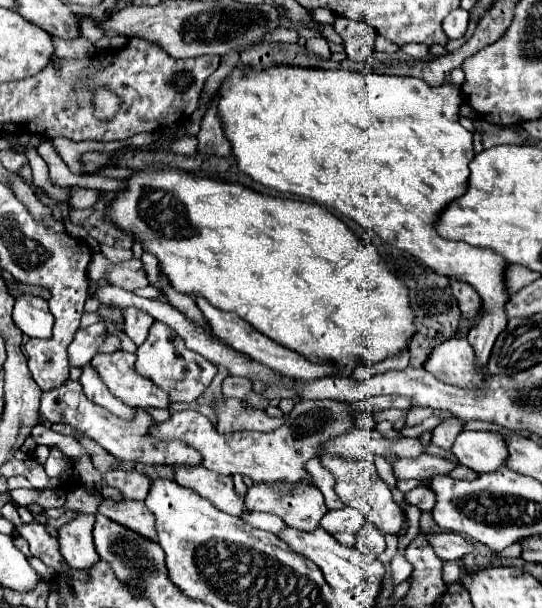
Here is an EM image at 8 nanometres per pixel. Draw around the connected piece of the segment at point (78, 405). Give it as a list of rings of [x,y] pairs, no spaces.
[[[67,379],[63,385],[49,389],[41,395],[41,409],[39,413],[49,419],[51,423],[67,423],[71,427],[75,427],[77,431],[89,435],[91,439],[95,439],[105,451],[109,451],[113,457],[117,459],[137,459],[141,463],[157,463],[157,465],[175,465],[175,463],[183,463],[183,465],[197,465],[201,463],[201,455],[197,455],[197,451],[193,451],[189,445],[181,443],[181,441],[169,441],[169,443],[155,443],[153,439],[147,437],[147,429],[153,423],[153,419],[143,411],[143,409],[135,409],[135,421],[127,423],[117,419],[113,413],[105,411],[99,405],[93,405],[85,393],[79,381],[71,381]]]

